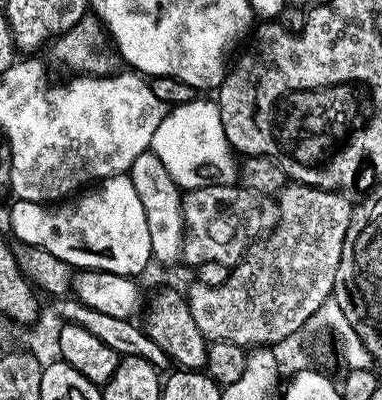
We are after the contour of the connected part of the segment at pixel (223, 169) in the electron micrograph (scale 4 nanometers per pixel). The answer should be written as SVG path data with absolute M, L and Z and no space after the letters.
M198 96L192 102L170 108L156 128L149 147L167 168L168 176L183 191L205 186L228 186L238 177L236 151L230 144L230 135L224 132L220 108L217 101L210 99L209 102L206 98L209 97Z

